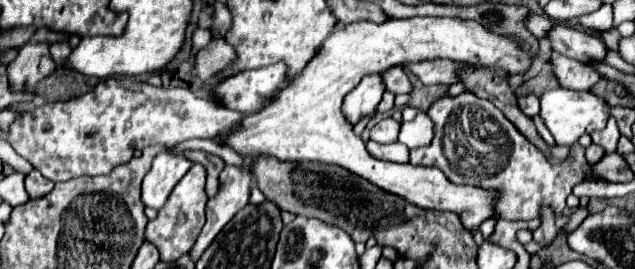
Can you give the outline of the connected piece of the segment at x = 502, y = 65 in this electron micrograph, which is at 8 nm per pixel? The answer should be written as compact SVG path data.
M406 18L406 20L386 20L382 24L374 22L352 22L336 30L324 48L316 54L312 64L288 84L264 110L244 118L240 128L234 128L226 142L244 158L256 158L258 154L276 156L278 160L314 160L324 164L336 164L350 170L356 176L376 184L384 192L392 192L402 200L424 208L454 212L460 216L462 226L472 232L488 218L496 218L496 202L500 198L498 190L484 190L476 186L456 186L446 180L438 168L420 168L412 164L388 164L370 156L364 140L354 132L352 122L342 114L344 96L360 82L362 76L372 72L384 72L392 66L404 66L410 62L424 62L434 58L448 58L462 64L486 66L500 74L524 74L532 56L524 56L504 36L492 36L486 28L472 20L456 18Z

